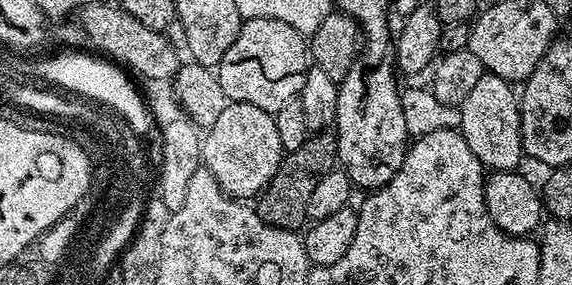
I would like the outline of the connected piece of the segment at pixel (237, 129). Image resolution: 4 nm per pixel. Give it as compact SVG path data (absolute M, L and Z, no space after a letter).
M232 101L204 132L200 149L204 170L212 173L222 193L238 201L260 195L280 169L283 158L276 118L250 103Z

